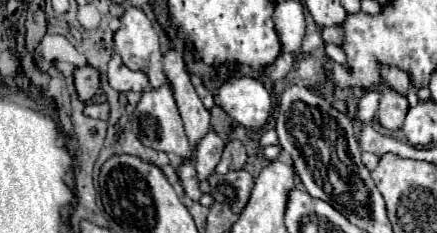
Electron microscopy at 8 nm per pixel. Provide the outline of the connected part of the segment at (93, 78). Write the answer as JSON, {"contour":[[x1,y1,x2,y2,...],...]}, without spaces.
{"contour":[[86,65,74,71,74,81,76,81,76,91,80,101,90,101,98,91,100,91,100,73,98,69]]}

